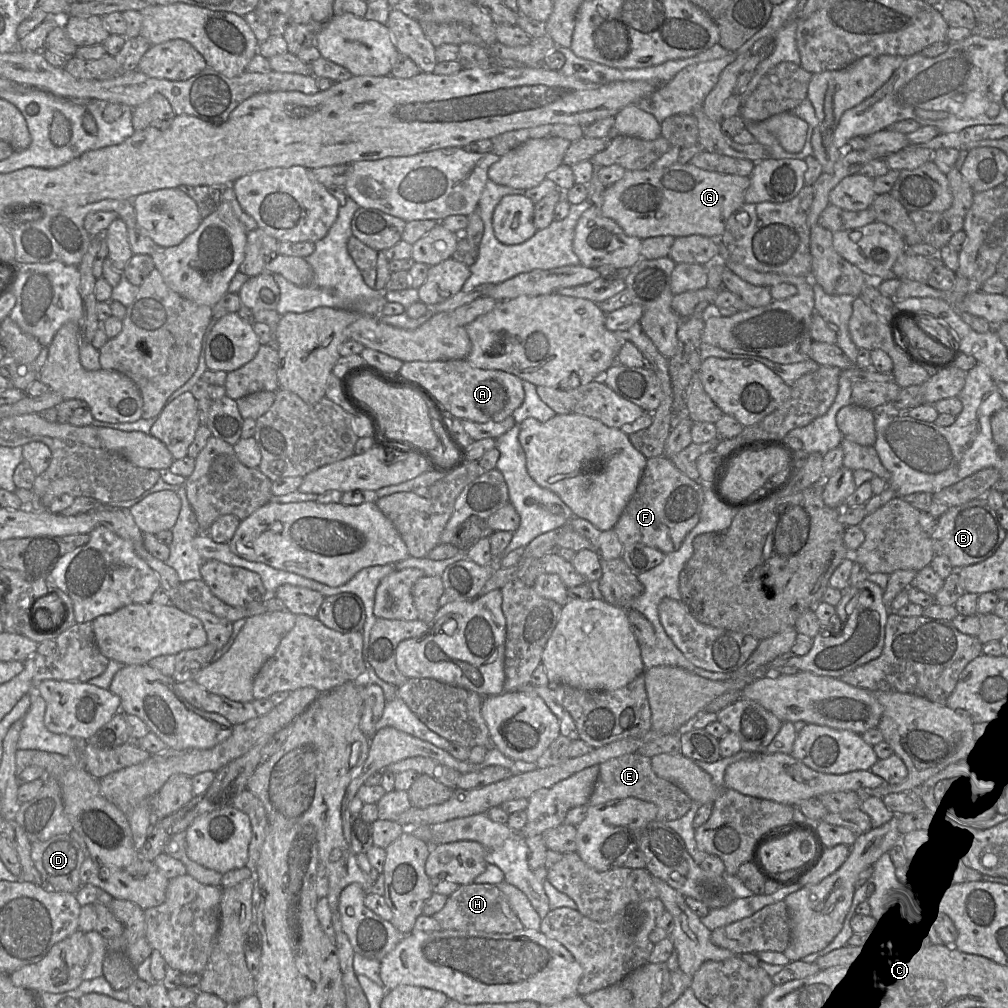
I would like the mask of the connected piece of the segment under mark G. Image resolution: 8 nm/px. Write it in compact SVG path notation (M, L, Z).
M690 163L627 171L622 179L607 187L601 213L614 220L628 236L642 240L695 234L718 239L728 218L745 203L749 186L748 176L711 172Z

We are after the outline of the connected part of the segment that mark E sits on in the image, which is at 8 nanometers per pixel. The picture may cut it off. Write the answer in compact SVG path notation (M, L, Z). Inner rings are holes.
M638 753L624 754L611 758L599 765L600 770L588 804L597 805L610 800L634 797L654 803L657 808L656 820L666 822L684 816L690 809L693 800L675 784L655 774L651 758Z

